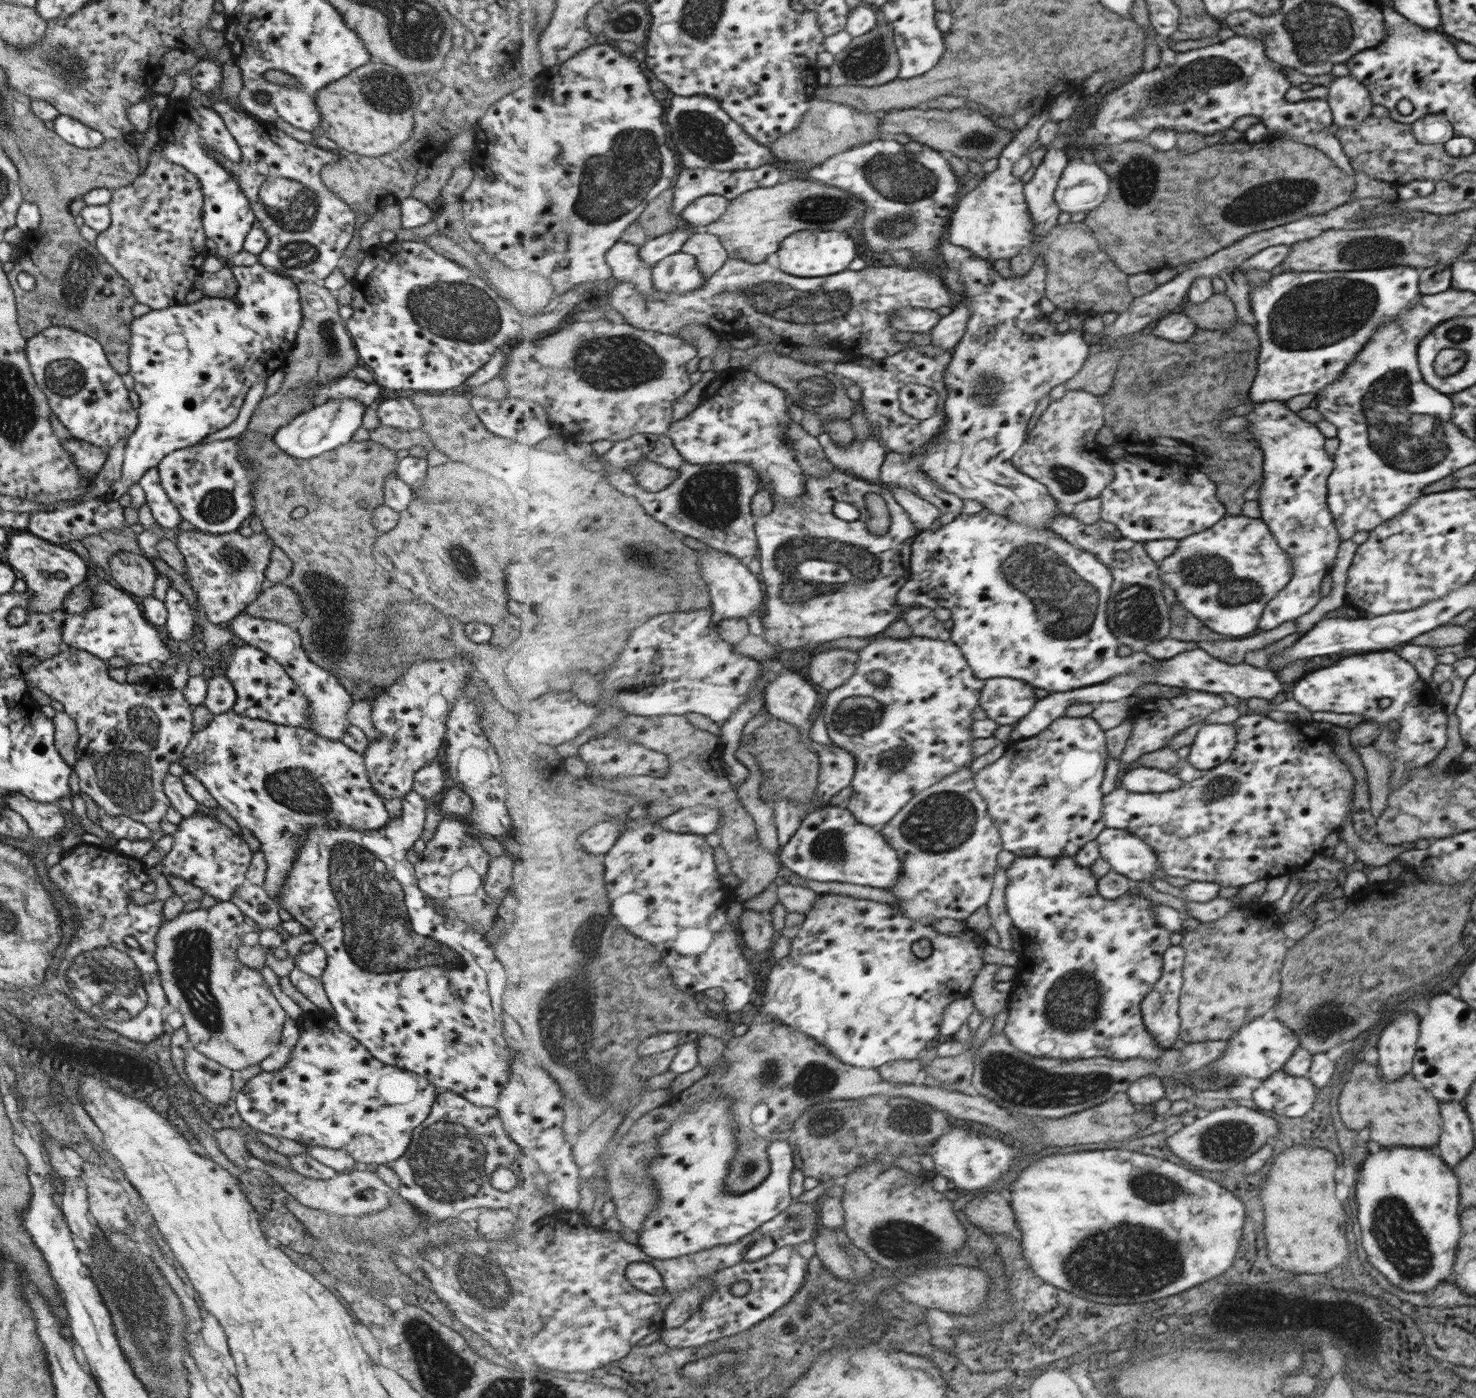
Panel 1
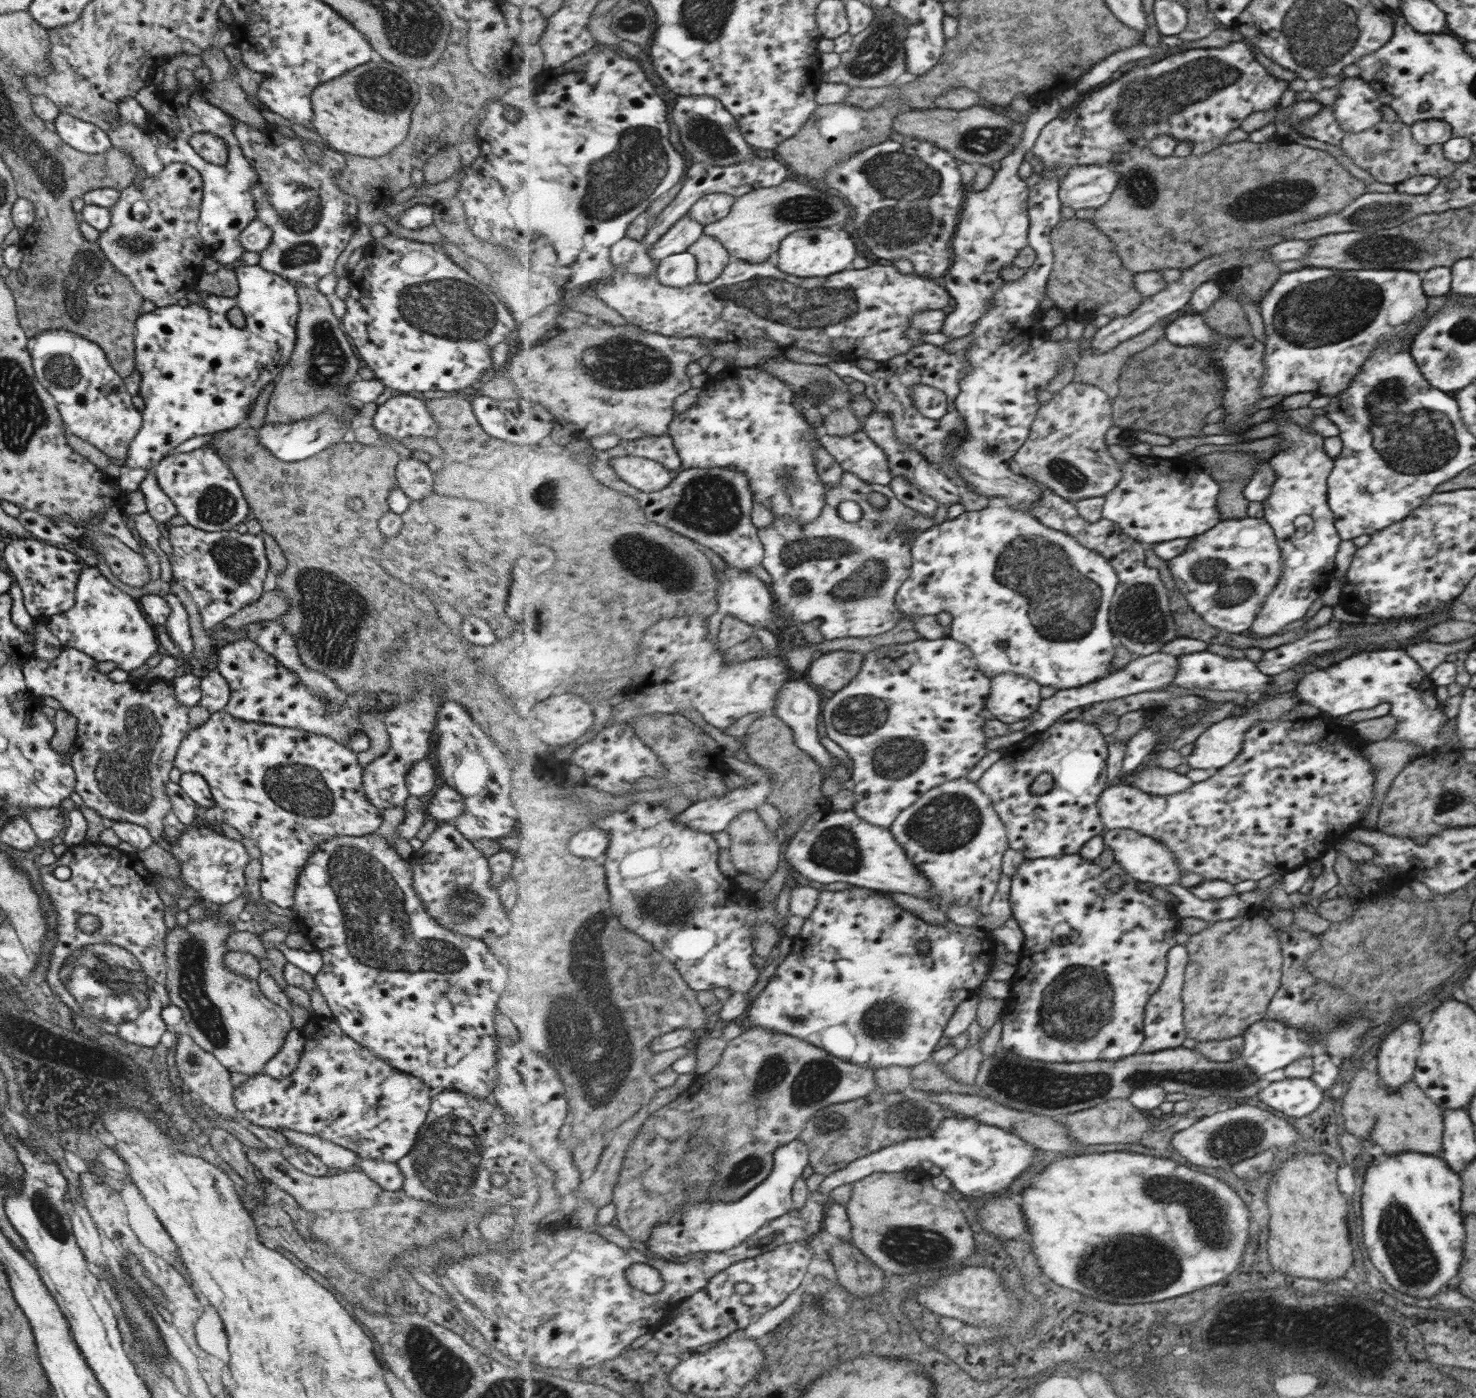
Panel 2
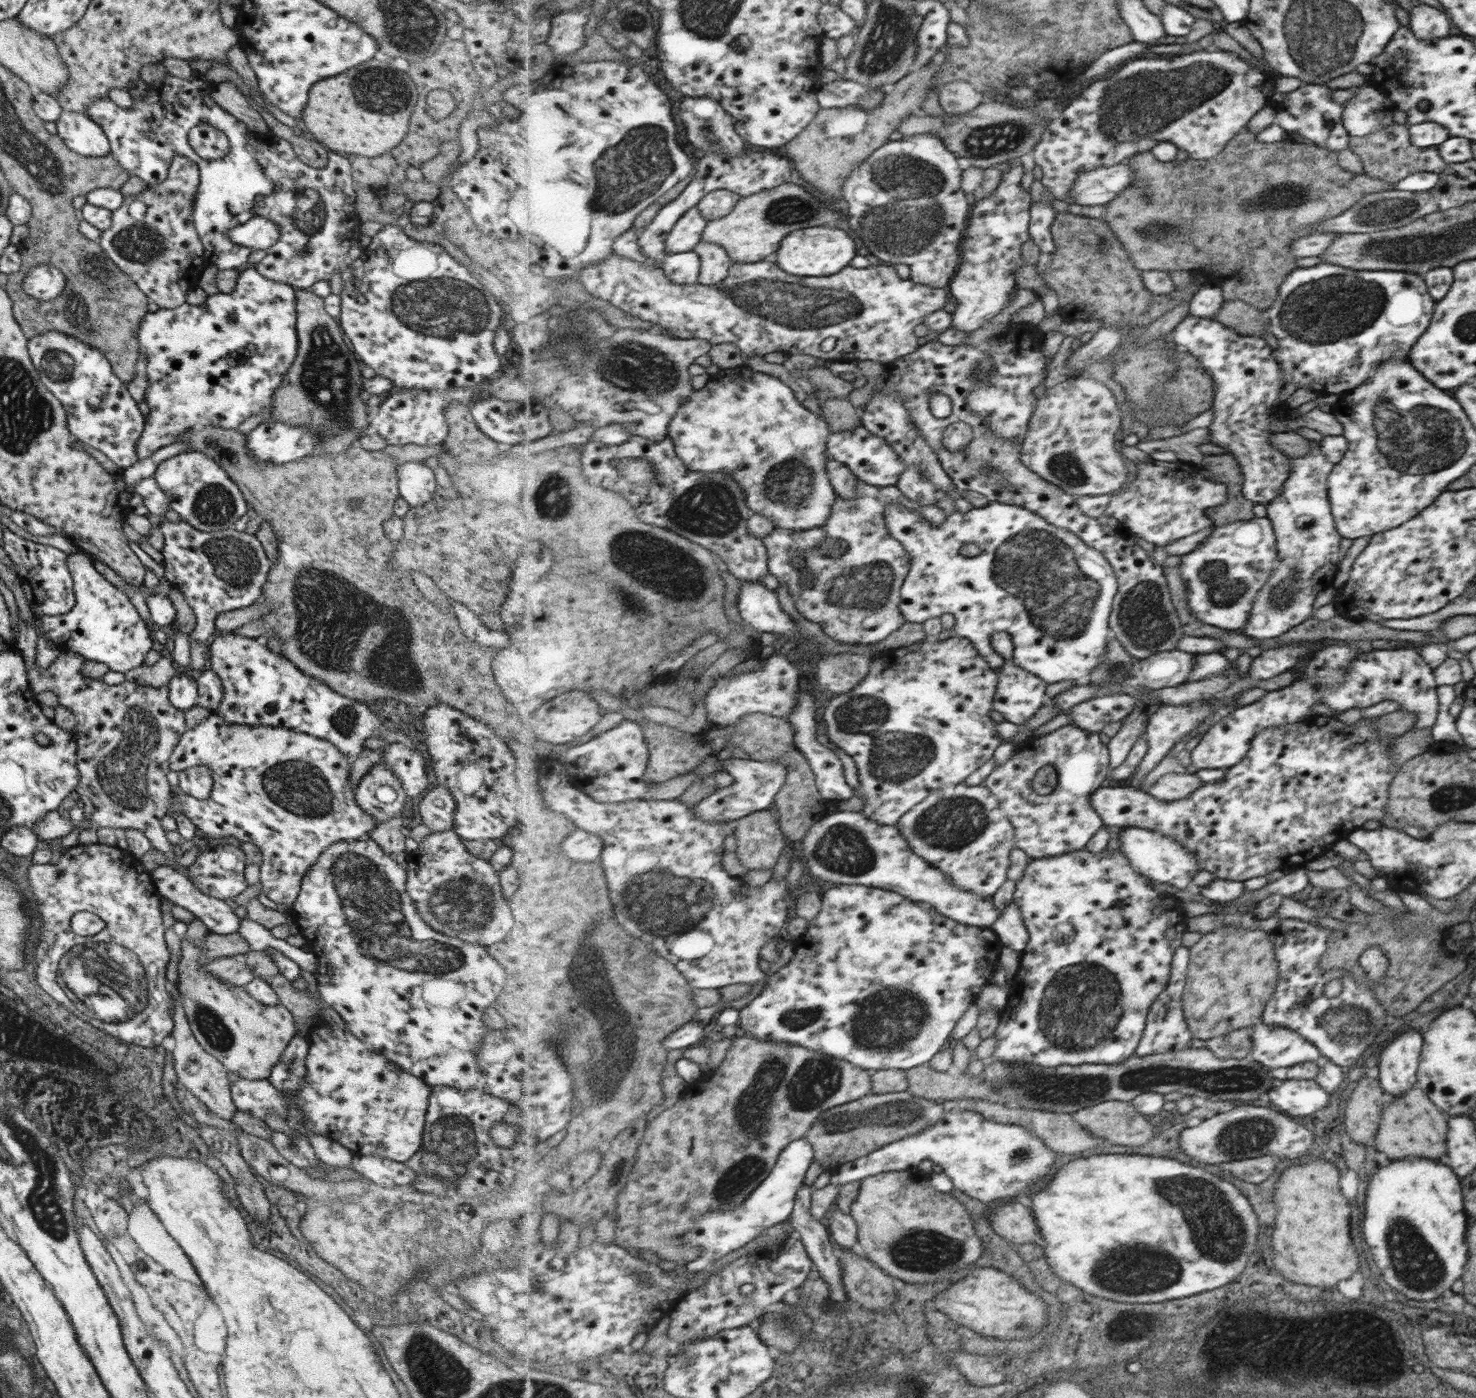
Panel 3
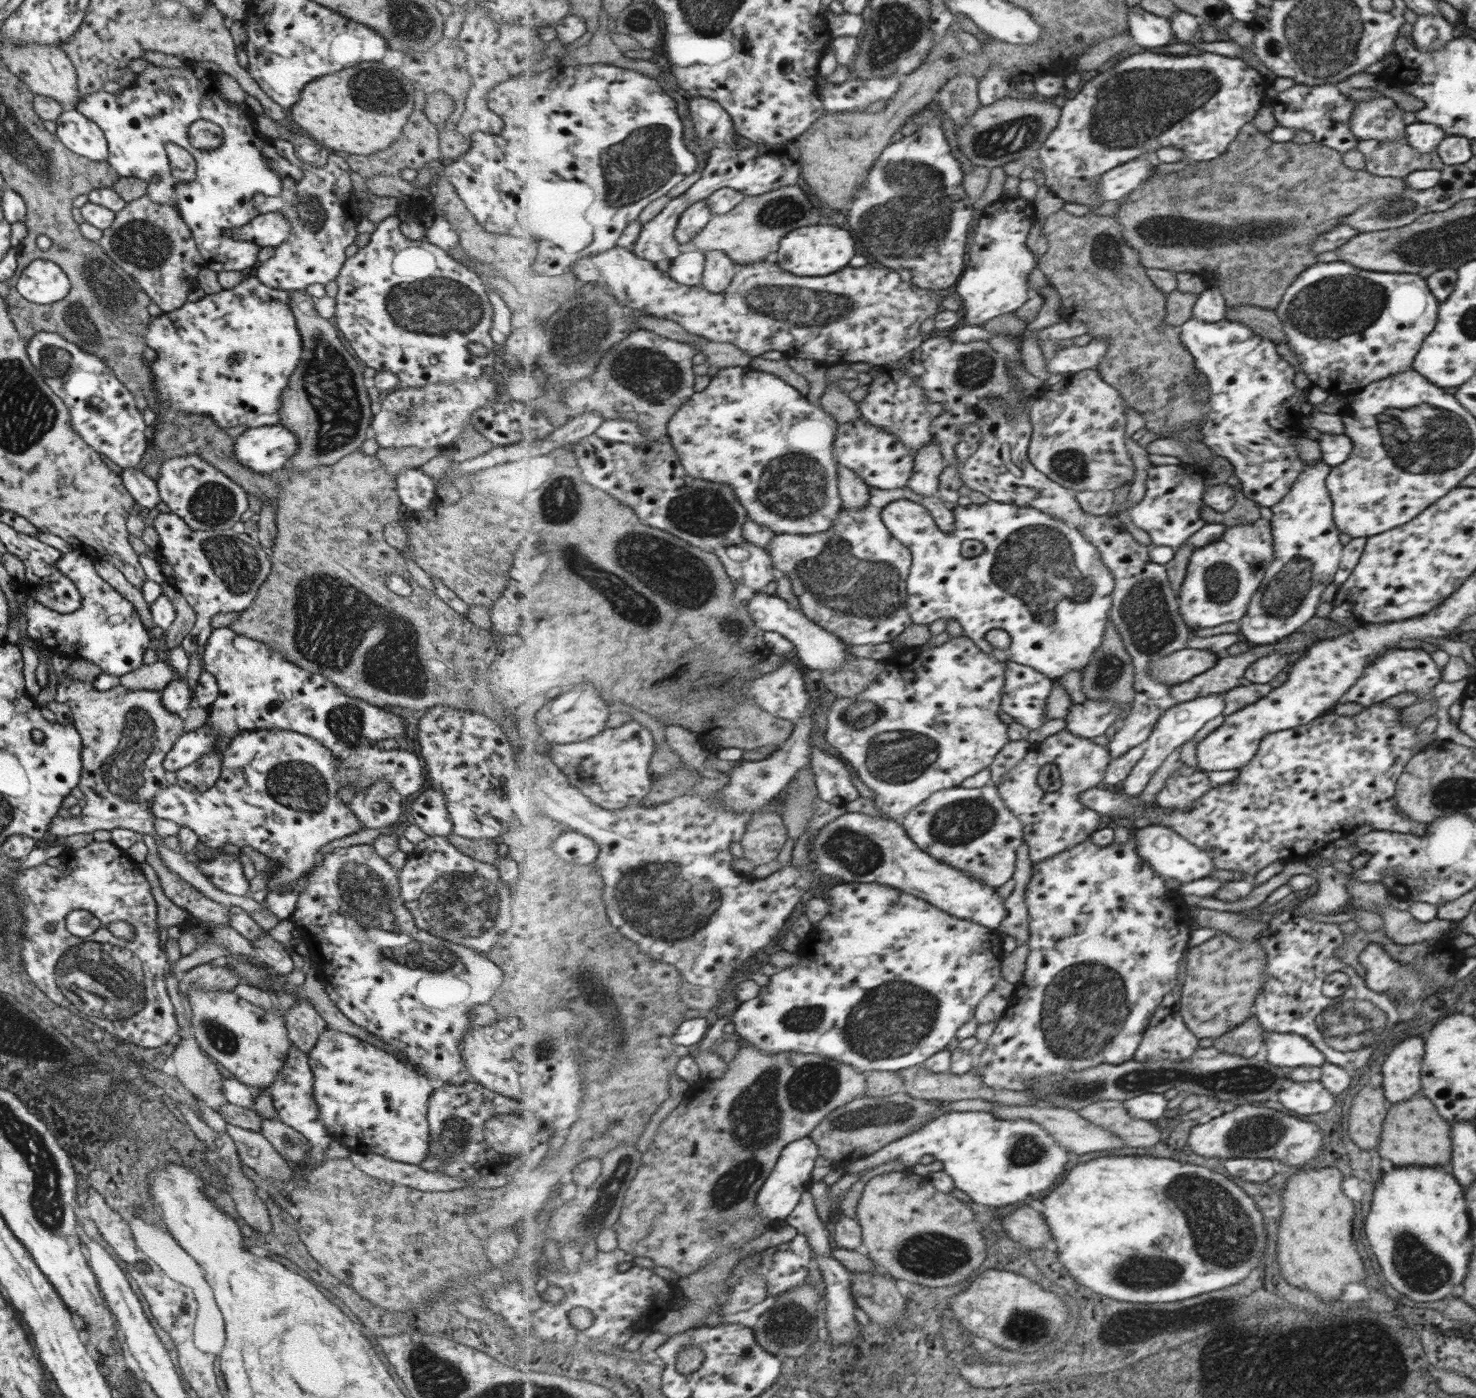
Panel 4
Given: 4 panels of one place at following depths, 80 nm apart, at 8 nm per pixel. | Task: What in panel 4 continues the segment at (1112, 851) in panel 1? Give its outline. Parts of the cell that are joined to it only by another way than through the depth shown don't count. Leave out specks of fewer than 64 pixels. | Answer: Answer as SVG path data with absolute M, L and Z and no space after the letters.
M1139 825L1133 827L1130 835L1133 833L1138 842L1138 853L1142 855L1142 860L1153 868L1157 875L1163 876L1163 879L1175 879L1183 885L1209 876L1211 872L1217 870L1211 852L1187 842L1183 835L1169 826Z

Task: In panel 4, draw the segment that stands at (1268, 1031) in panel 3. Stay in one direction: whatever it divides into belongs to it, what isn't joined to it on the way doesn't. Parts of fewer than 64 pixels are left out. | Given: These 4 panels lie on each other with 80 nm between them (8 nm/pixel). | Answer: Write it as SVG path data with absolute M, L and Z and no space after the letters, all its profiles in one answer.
M1266 1032L1259 1056L1269 1064L1290 1069L1298 1066L1319 1067L1326 1062L1314 1043L1293 1033Z

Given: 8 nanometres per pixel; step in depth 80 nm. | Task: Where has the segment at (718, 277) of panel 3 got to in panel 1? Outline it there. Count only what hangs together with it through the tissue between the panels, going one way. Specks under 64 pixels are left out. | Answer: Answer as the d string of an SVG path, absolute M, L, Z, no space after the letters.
M703 230L691 235L683 245L682 251L696 256L699 268L708 280L721 270L730 258L719 236Z

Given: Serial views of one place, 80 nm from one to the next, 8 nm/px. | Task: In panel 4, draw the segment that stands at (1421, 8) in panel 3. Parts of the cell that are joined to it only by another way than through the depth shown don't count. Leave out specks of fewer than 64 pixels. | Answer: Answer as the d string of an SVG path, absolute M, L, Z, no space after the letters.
M1417 15L1412 24L1411 40L1419 51L1441 50L1453 40L1455 26L1441 15Z

